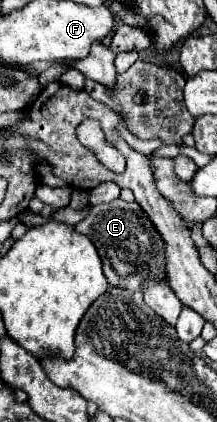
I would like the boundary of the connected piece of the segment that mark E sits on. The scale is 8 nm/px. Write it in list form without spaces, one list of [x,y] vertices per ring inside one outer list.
[[[121,198],[109,204],[89,206],[87,216],[75,224],[77,232],[91,238],[99,258],[103,262],[105,278],[111,286],[139,290],[143,280],[157,278],[165,280],[165,246],[149,218],[143,214],[137,202],[123,202]]]

